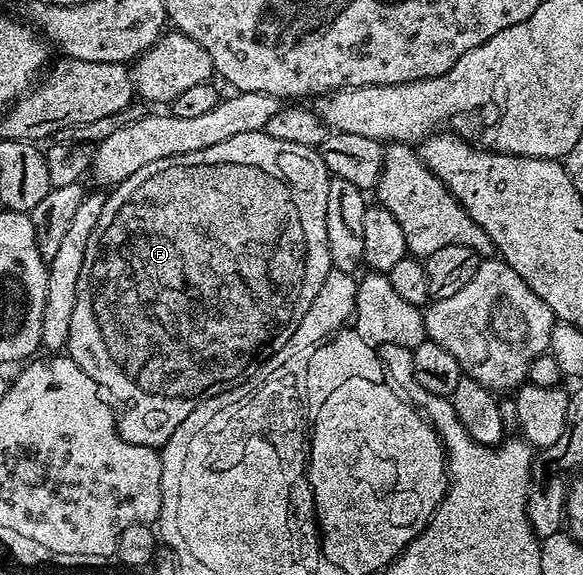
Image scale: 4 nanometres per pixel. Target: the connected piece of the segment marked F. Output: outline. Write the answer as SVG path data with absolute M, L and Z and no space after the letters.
M257 130L240 132L240 136L232 136L232 140L224 140L224 144L212 144L212 148L200 152L152 160L152 164L144 164L144 168L132 172L128 180L118 183L106 194L96 232L92 232L92 240L88 240L88 252L84 252L84 268L80 268L76 308L72 312L72 328L68 328L66 350L68 357L80 364L115 403L123 402L127 406L116 418L121 438L141 446L163 447L201 401L237 386L245 387L246 377L261 362L269 363L270 357L292 340L292 332L300 328L304 312L308 312L312 300L316 300L316 292L320 292L320 284L324 284L324 276L328 276L332 268L326 227L331 177L330 169L315 147L288 144L288 140L276 140L276 136L265 130Z

